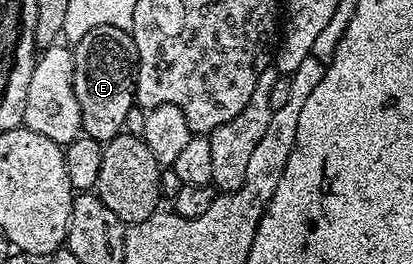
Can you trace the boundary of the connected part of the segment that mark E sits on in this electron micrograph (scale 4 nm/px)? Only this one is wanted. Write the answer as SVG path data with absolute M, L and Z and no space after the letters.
M101 27L84 33L84 37L72 47L74 53L74 88L76 99L80 101L82 129L84 134L105 145L109 139L123 134L126 118L130 110L135 110L134 81L138 73L138 54L134 36L124 29Z

